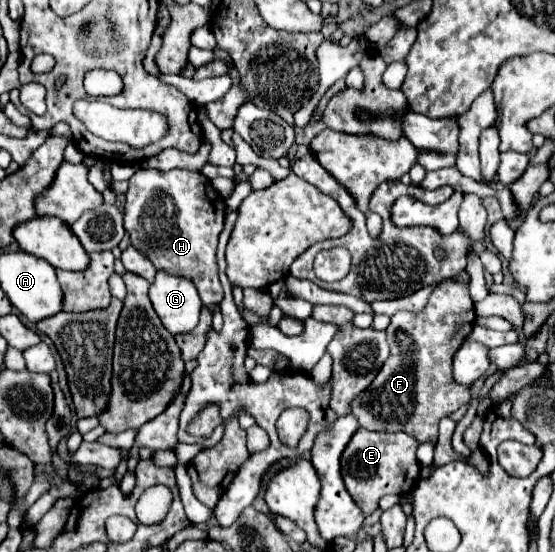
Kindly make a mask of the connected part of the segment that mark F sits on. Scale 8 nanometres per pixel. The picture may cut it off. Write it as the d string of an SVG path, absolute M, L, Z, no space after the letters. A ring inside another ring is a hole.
M454 277L438 281L420 313L398 311L386 329L390 357L368 389L354 397L350 413L368 431L404 431L418 443L438 439L438 423L470 401L470 389L452 381L452 359L476 321L468 283Z

